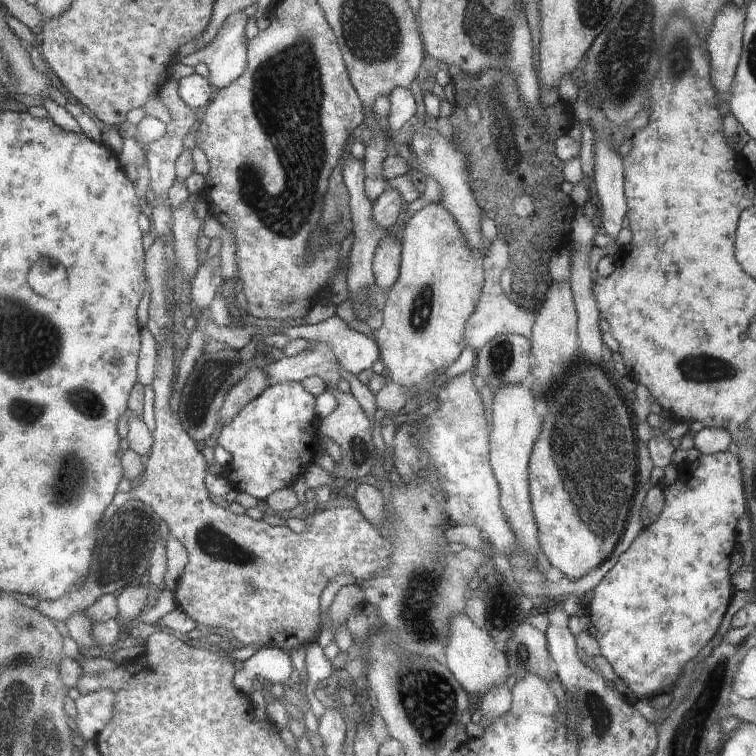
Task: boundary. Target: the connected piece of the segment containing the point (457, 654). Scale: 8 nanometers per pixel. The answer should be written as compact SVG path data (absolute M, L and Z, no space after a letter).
M453 617L449 621L451 632L447 645L444 665L448 666L454 679L466 690L468 696L484 695L491 689L502 685L509 676L507 654L495 648L495 644L486 630L478 628L468 617Z

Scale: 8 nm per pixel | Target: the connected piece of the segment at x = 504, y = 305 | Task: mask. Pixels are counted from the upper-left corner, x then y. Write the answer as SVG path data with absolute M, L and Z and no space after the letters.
M499 232L496 240L492 242L487 252L489 254L481 259L485 279L484 289L474 313L467 319L464 330L466 345L472 347L474 352L480 351L490 340L499 335L514 334L531 337L536 316L533 312L523 309L510 300L500 286L500 278L502 272L505 270L509 254L508 246L502 233Z

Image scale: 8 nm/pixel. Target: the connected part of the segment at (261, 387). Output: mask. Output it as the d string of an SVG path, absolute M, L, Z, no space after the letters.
M252 368L237 386L234 386L220 412L218 423L222 426L222 430L232 424L242 408L267 390L270 384L262 369Z

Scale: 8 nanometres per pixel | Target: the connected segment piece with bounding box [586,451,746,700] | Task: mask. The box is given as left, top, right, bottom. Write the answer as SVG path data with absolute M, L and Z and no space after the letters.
M725 451L717 454L698 453L684 456L680 463L676 483L670 486L664 485L665 504L658 521L652 526L644 527L638 538L632 542L632 546L619 556L616 566L602 578L600 584L592 591L593 598L586 611L592 621L589 631L600 645L601 656L606 658L614 669L614 673L626 683L637 700L654 699L654 694L662 692L664 688L670 688L674 684L674 680L678 678L680 670L684 668L684 664L690 662L704 648L704 644L708 645L708 642L711 642L722 618L724 618L724 612L726 612L728 602L730 602L730 592L732 592L730 590L730 572L728 572L730 564L728 562L730 562L730 554L732 554L734 542L736 542L736 522L746 510L746 504L744 504L745 490L742 490L743 469L741 462L736 454Z

